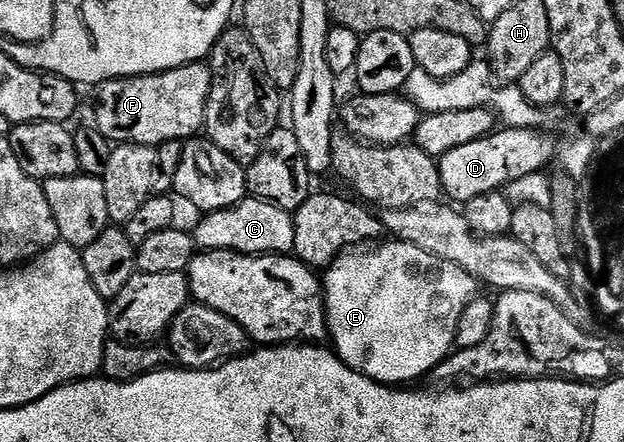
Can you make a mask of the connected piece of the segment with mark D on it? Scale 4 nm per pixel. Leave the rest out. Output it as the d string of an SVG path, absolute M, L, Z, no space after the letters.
M504 127L485 135L479 140L471 141L469 144L463 144L458 148L452 149L451 152L445 153L442 158L438 159L438 170L442 193L454 203L467 203L482 195L483 192L502 189L523 176L540 173L550 161L553 162L556 157L556 139L545 134L546 131L534 128L511 128Z

